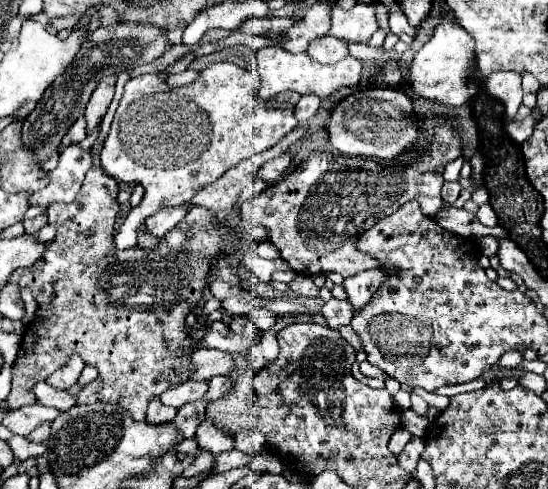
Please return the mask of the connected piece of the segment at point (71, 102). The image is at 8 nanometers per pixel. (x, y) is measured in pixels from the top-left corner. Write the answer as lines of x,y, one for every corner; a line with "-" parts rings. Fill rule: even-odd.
119,23
95,29
91,33
91,39
77,53
73,67
69,67
69,71
65,71
61,79
55,79
55,83
47,87
43,99
23,121
23,143
37,153
39,165
45,171
53,171
57,167
59,143
63,135
83,115
93,89
105,75
131,71
133,67
151,63
153,59
159,59
169,47
171,43
167,41
167,29
153,27
151,23

